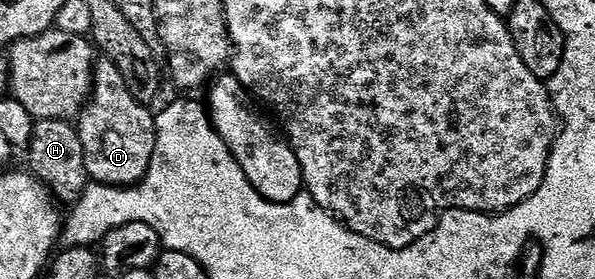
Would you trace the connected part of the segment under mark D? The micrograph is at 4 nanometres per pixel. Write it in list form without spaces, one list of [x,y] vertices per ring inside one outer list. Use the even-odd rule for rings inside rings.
[[[101,58],[94,65],[93,91],[75,119],[79,140],[83,140],[83,160],[87,160],[87,172],[92,181],[102,182],[105,186],[136,186],[145,177],[157,139],[157,120],[154,111],[149,110],[152,109],[146,103],[131,96],[123,76],[119,76],[119,68],[115,68],[111,60]]]

